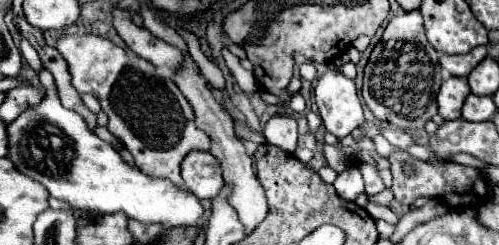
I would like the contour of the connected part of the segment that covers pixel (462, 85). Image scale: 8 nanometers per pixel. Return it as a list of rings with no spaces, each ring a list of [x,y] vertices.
[[[450,77],[442,83],[440,93],[438,93],[438,111],[440,115],[450,121],[450,119],[460,119],[462,117],[462,105],[464,99],[470,95],[470,87],[466,79],[460,77]]]

